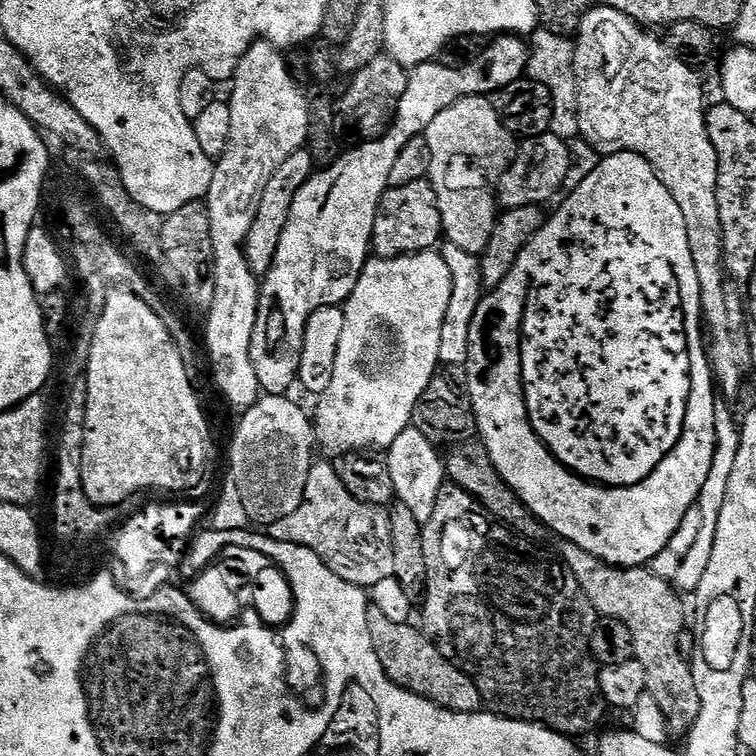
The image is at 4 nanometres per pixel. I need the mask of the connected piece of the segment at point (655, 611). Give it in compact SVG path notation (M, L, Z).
M560 540L557 543L555 555L559 557L565 568L574 578L578 578L578 586L582 586L582 594L588 600L589 609L597 612L597 617L608 617L625 623L633 634L633 650L635 659L646 670L646 682L648 683L647 695L658 702L658 710L668 723L668 731L673 737L687 737L689 730L694 726L698 718L700 703L698 702L698 690L694 687L694 674L692 665L687 659L680 657L680 635L684 632L684 604L675 587L669 581L655 577L646 566L638 568L616 568L612 564L604 564L594 554L586 554L578 546L574 546L568 540Z

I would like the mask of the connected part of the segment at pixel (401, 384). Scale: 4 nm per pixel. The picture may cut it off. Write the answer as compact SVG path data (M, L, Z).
M439 251L412 252L408 256L395 256L394 258L382 258L376 256L369 259L358 278L358 286L350 294L350 298L344 301L342 307L346 322L342 325L342 338L338 341L338 358L334 358L334 378L330 386L315 401L314 431L317 445L325 448L332 458L343 458L350 452L357 450L386 450L412 423L412 415L426 390L430 386L430 378L441 367L438 345L442 342L442 322L446 322L446 310L450 306L450 294L454 294L454 278L450 278L450 266L446 266L443 255Z

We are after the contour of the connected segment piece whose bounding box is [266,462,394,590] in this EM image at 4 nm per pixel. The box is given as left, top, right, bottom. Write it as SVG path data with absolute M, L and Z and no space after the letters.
M313 463L310 478L306 478L306 494L302 506L282 522L267 525L266 535L271 540L314 550L318 558L338 578L370 590L382 578L394 576L394 546L390 534L388 513L384 508L358 502L342 482L337 465Z

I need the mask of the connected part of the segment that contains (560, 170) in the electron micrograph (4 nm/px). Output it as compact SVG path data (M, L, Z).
M551 130L541 136L527 137L517 147L510 166L502 174L498 185L498 204L501 209L522 206L547 205L547 200L559 190L572 168L572 152L569 141L555 136Z

